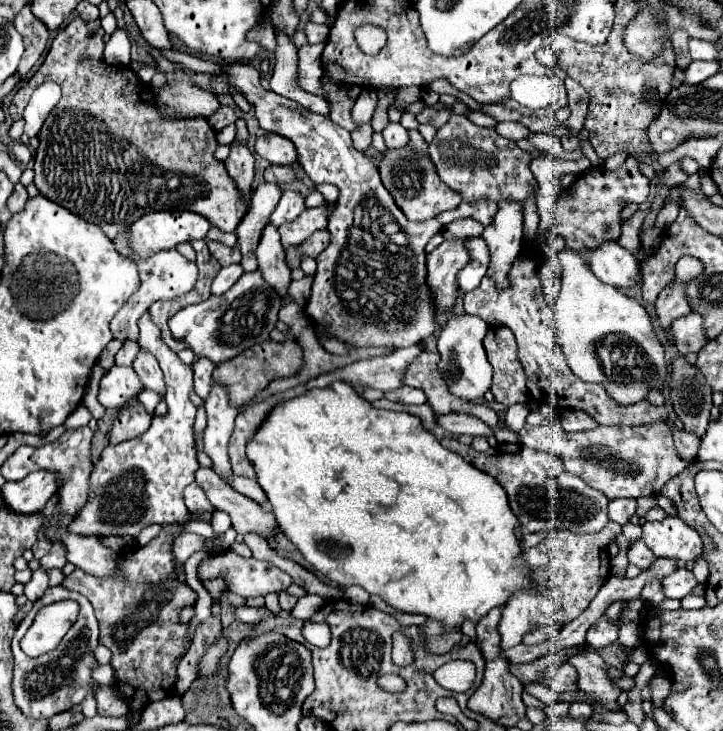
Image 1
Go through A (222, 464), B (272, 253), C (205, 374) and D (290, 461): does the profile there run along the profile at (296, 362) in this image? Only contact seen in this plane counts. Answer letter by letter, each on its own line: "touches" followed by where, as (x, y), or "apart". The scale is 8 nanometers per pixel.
A: touches (227, 392)
B: apart
C: touches (212, 372)
D: apart

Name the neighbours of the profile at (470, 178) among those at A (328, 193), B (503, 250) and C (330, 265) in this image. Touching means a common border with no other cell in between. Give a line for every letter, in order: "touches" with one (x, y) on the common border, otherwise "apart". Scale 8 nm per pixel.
A: apart
B: touches (510, 200)
C: touches (478, 200)

